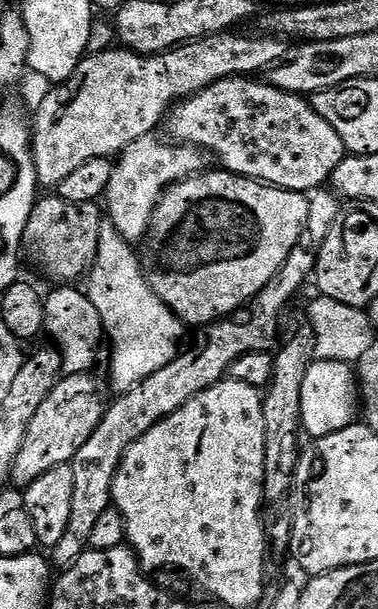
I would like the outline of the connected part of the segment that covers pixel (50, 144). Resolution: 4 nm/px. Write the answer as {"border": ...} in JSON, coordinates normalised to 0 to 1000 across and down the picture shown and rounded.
{"border":[[[646,51],[569,54],[521,67],[495,67],[489,74],[468,74],[463,80],[442,80],[434,87],[384,90],[354,87],[325,77],[280,80],[270,87],[225,92],[212,108],[185,123],[180,133],[156,135],[106,166],[95,179],[95,192],[82,194],[85,259],[95,276],[95,296],[108,305],[153,307],[175,287],[188,287],[217,268],[238,261],[280,258],[304,259],[328,250],[344,235],[410,220],[455,174],[484,166],[489,159],[511,159],[545,143],[577,136],[601,126],[651,126],[706,122],[754,99],[767,87],[765,69],[749,61],[675,57],[664,61]]]}

